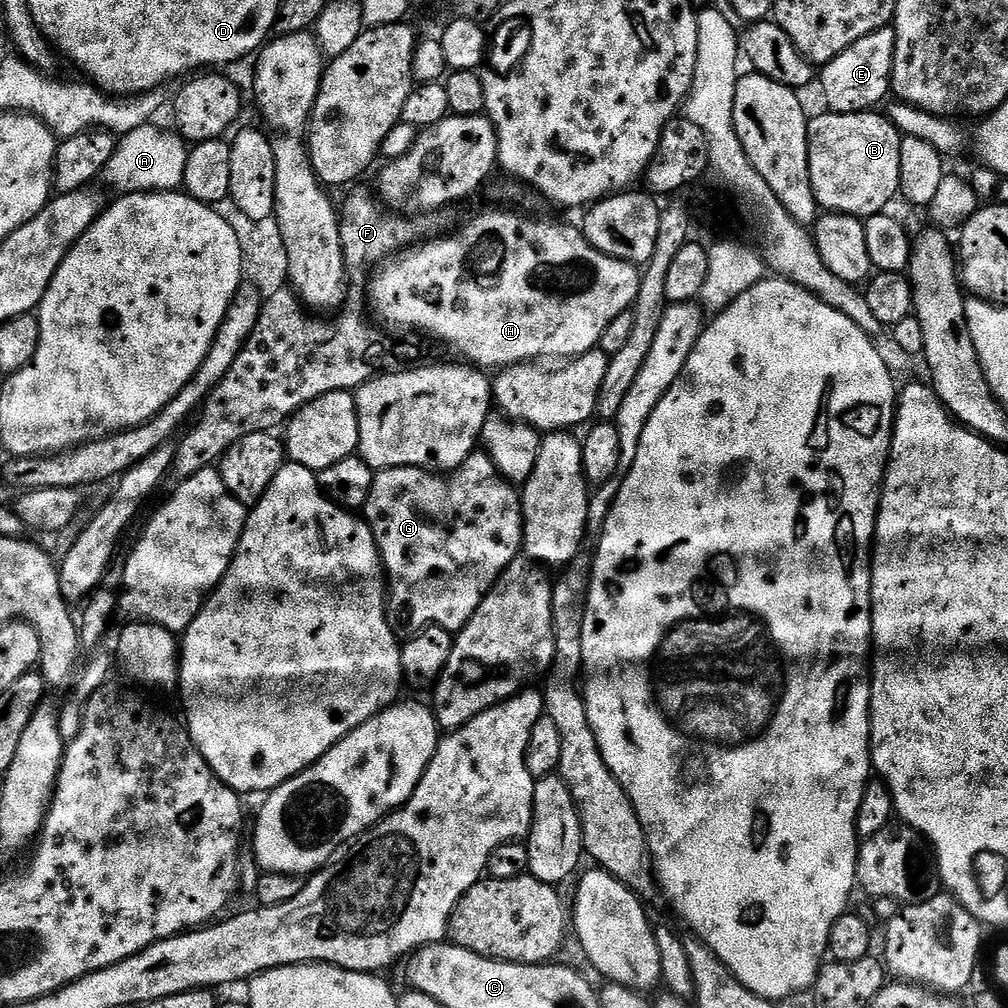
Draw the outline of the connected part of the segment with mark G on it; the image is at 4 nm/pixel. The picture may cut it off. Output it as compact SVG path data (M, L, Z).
M477 450L468 458L468 463L463 468L455 469L452 476L447 480L447 475L437 474L427 467L422 468L385 468L377 471L372 478L372 489L370 498L364 503L362 509L363 519L371 528L376 547L380 549L380 559L383 571L392 579L392 600L400 607L406 623L412 630L423 630L429 626L444 628L448 632L456 634L461 628L465 628L468 619L478 610L478 606L484 601L485 596L491 588L495 588L497 580L504 571L521 555L524 547L524 509L522 507L522 496L519 491L496 468L496 463L487 451Z

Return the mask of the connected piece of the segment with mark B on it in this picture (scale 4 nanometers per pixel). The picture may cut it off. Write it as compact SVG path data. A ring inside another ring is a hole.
M876 110L863 112L825 111L825 116L813 115L808 122L808 153L810 154L810 182L821 209L845 212L867 218L883 212L900 191L900 146L902 133L887 115Z

